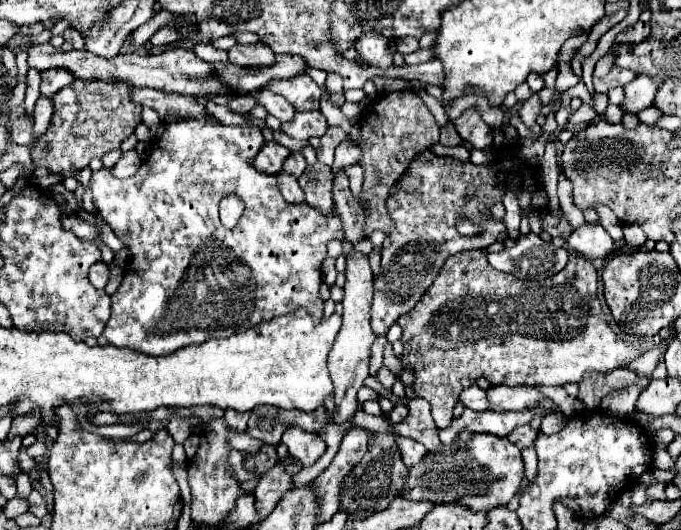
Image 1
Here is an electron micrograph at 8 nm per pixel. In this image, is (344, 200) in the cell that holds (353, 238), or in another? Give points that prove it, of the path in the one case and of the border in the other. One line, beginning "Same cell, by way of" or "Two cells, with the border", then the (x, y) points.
Same cell, by way of (345, 210)

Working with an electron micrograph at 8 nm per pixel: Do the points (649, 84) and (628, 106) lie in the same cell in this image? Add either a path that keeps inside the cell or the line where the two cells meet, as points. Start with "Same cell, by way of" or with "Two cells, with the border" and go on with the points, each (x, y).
Same cell, by way of (639, 98)

